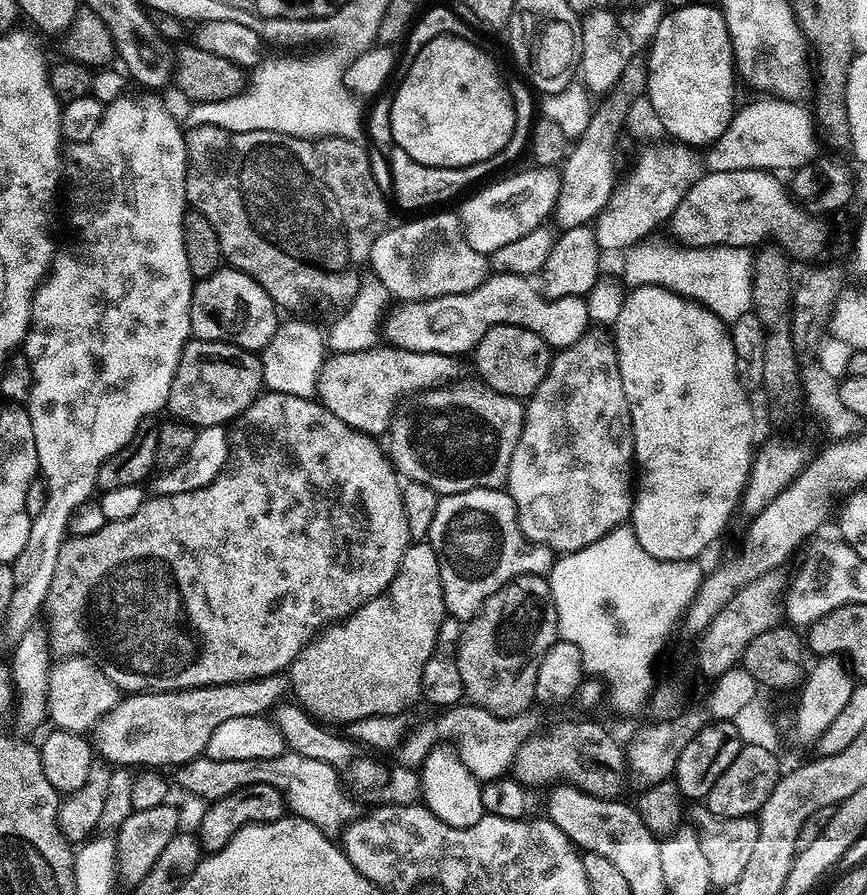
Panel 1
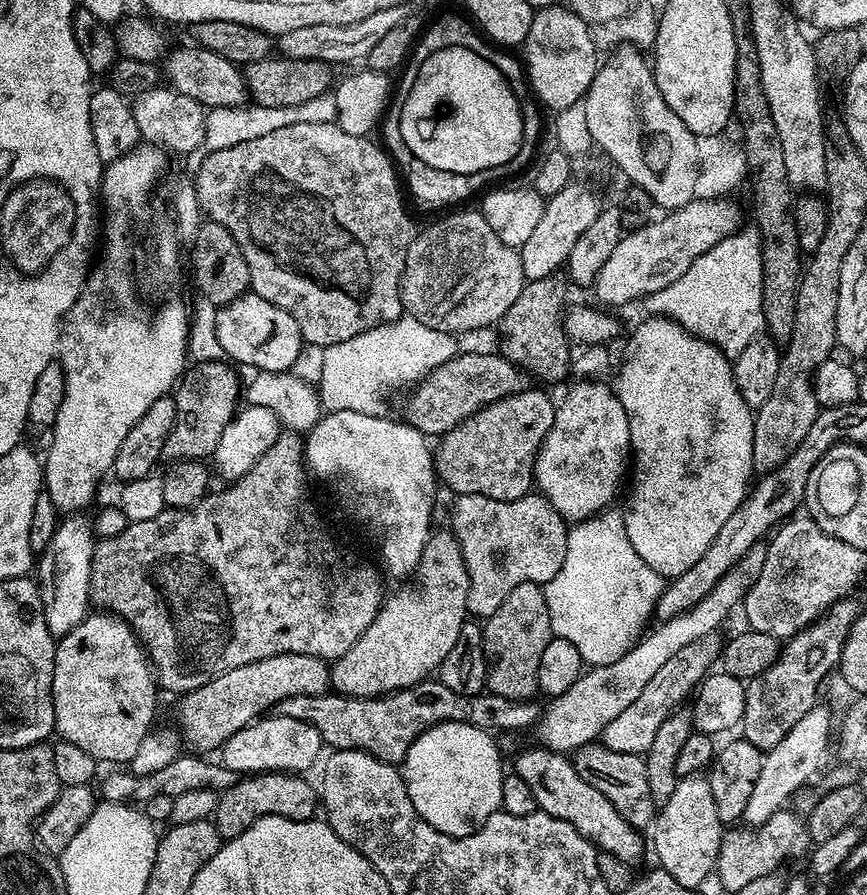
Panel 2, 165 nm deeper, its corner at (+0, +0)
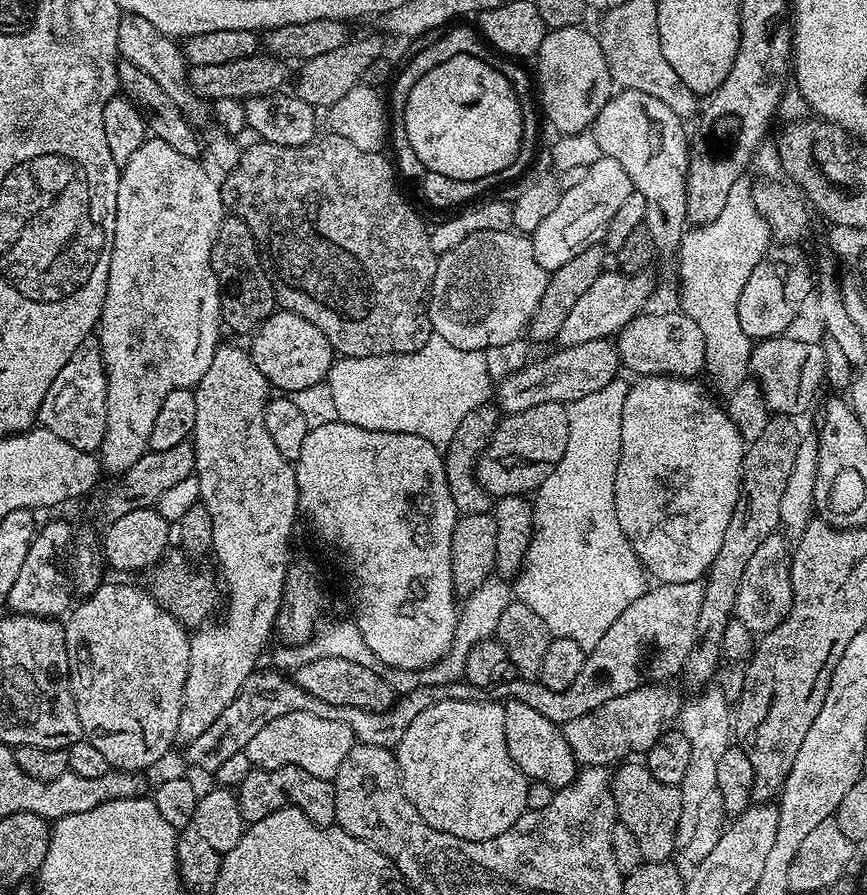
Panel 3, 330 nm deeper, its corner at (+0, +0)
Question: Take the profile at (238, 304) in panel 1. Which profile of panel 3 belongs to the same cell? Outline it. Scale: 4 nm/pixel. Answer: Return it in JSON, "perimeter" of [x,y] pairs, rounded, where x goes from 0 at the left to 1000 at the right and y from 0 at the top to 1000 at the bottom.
{"perimeter":[[[319,346],[311,355],[303,358],[294,371],[290,372],[288,380],[291,380],[291,389],[288,388],[291,403],[298,409],[298,413],[302,413],[302,418],[315,435],[324,434],[328,437],[324,439],[338,440],[355,431],[377,426],[378,416],[385,406],[385,394],[381,382],[376,382],[376,373],[371,373],[367,364],[353,360],[353,355],[344,355],[344,351],[338,349]]]}

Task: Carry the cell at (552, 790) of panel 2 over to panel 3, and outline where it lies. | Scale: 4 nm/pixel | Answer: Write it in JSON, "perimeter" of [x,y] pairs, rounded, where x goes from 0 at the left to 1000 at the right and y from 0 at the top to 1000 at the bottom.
{"perimeter":[[[587,782],[581,787],[581,810],[584,838],[588,838],[588,847],[593,847],[593,851],[610,873],[630,874],[630,878],[642,883],[660,876],[664,870],[667,855],[647,810],[634,807],[634,802],[625,802],[621,793],[596,782]]]}

